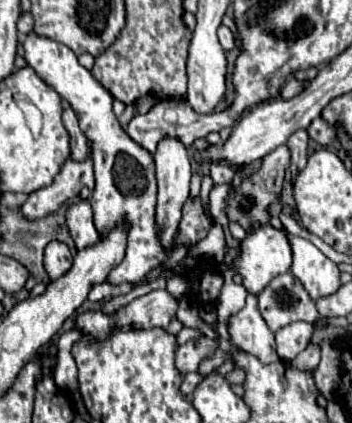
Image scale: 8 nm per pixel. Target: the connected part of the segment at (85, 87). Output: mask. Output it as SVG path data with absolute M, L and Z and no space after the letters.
M35 32L27 34L23 38L23 50L25 50L25 60L27 64L37 72L37 76L49 84L63 100L67 100L71 104L71 108L75 110L77 114L77 120L79 120L79 128L81 132L85 134L85 138L89 140L91 148L89 148L89 156L93 160L93 170L95 170L95 192L91 196L91 208L93 208L93 222L95 222L95 228L99 232L99 238L107 238L107 234L123 224L127 224L127 250L125 250L125 258L119 266L115 266L107 280L109 284L121 284L121 280L129 280L131 284L135 286L141 286L141 284L147 284L147 274L161 266L175 248L179 246L187 246L187 248L193 248L197 242L201 242L207 232L211 230L213 226L213 220L211 216L207 216L203 204L201 204L201 198L187 198L187 202L183 204L183 210L181 210L181 222L179 222L179 228L177 228L177 234L175 234L175 246L171 250L163 248L163 244L159 242L159 236L157 236L157 222L155 222L155 204L157 204L157 180L155 180L155 162L153 162L153 156L137 142L133 142L129 138L129 134L123 130L123 126L119 124L117 116L113 114L113 96L91 76L89 70L85 70L79 62L77 62L77 56L67 48L67 46L61 46L59 42L55 40L49 40L49 38L43 38L43 36L37 36Z

